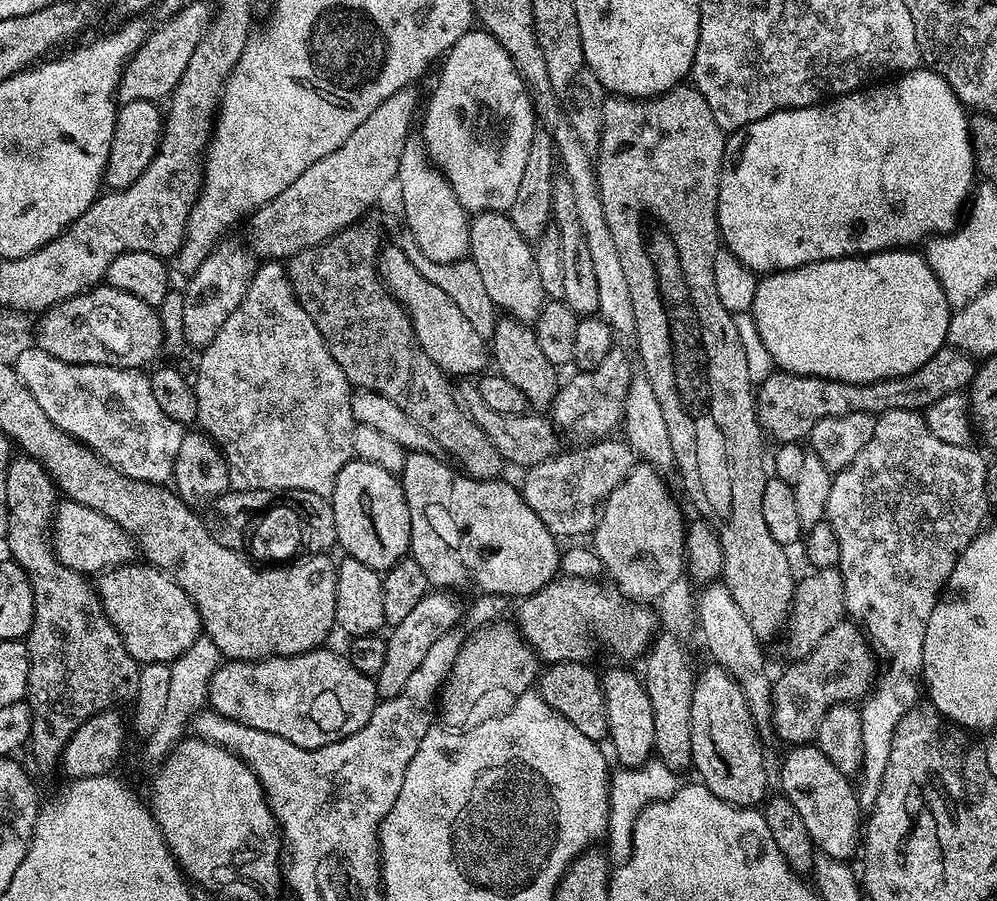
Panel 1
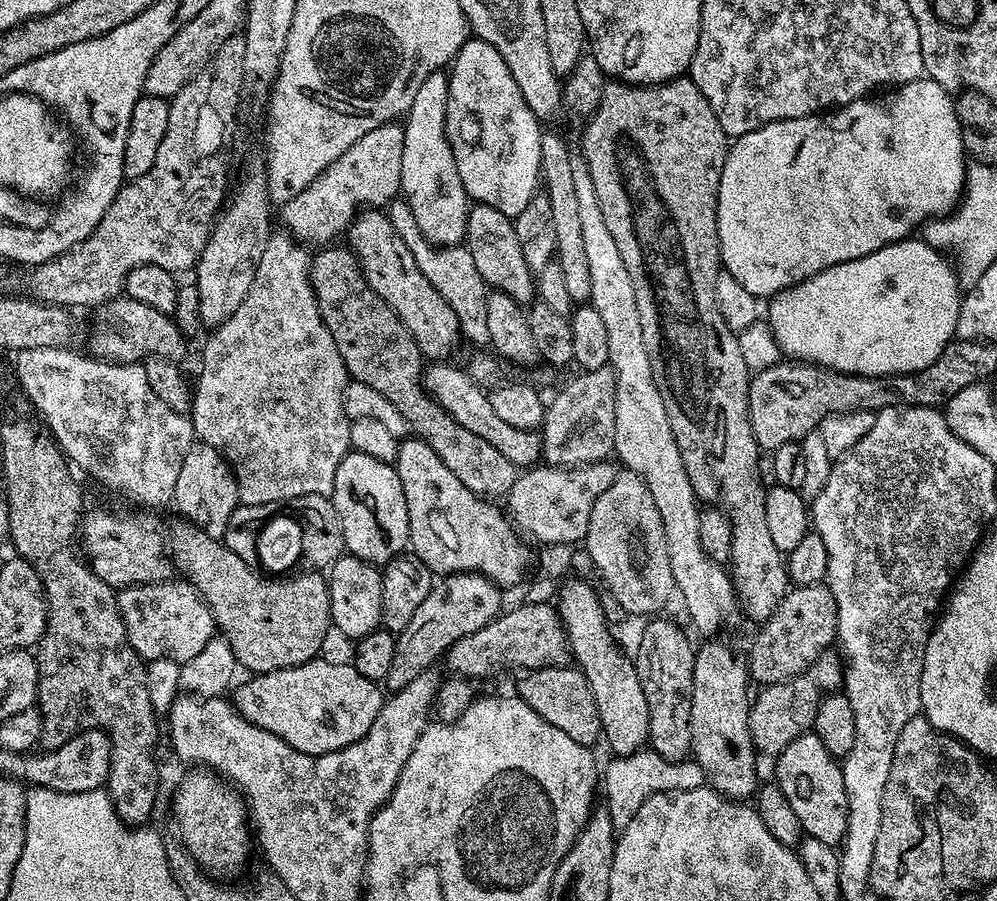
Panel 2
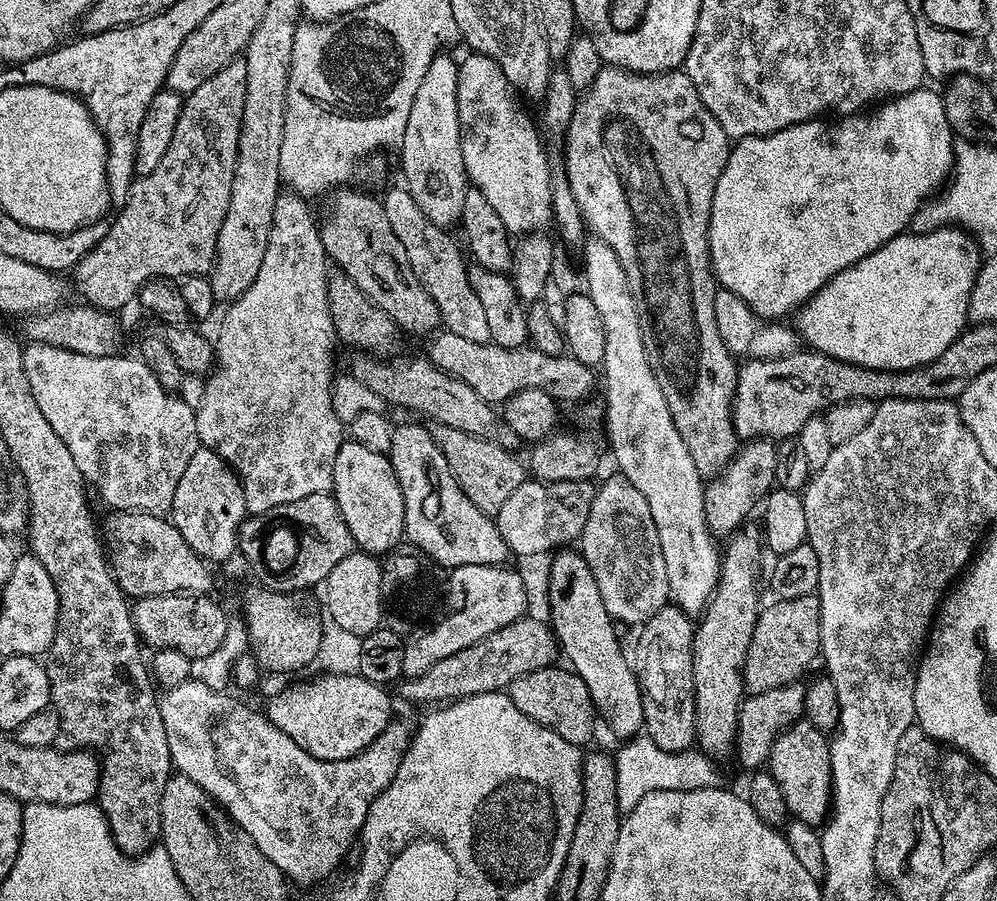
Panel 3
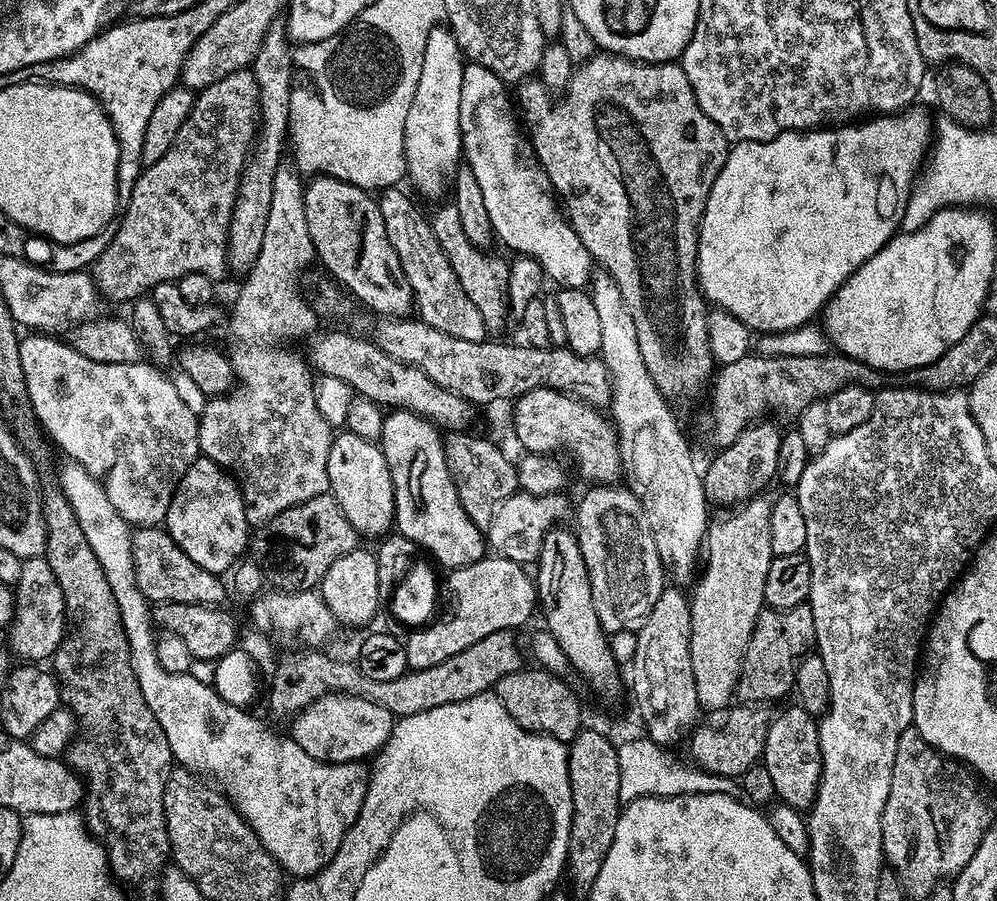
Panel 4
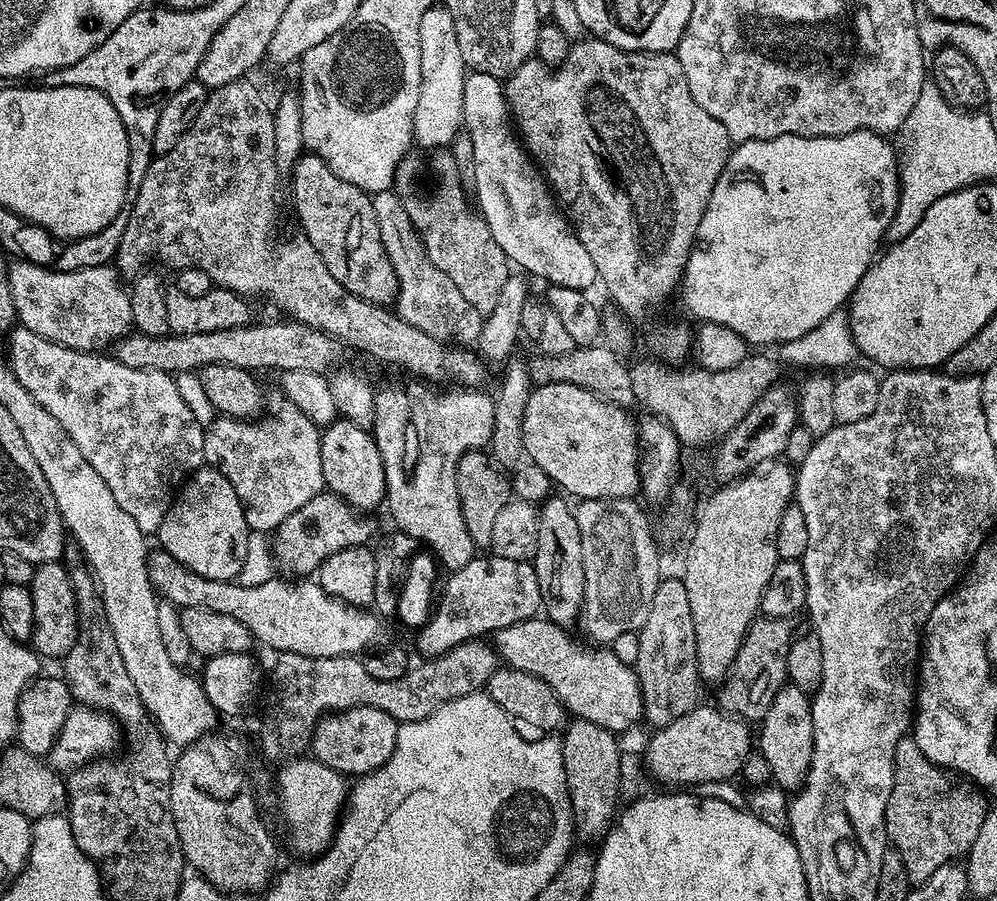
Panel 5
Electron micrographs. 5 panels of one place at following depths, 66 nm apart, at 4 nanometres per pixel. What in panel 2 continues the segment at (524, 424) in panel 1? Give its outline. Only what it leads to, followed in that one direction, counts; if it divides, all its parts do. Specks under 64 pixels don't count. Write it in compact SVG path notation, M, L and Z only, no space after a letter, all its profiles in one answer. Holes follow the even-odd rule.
M432 362L425 367L422 379L425 392L434 398L434 402L438 402L438 406L442 406L442 410L446 410L446 414L450 414L450 418L454 418L454 422L458 422L458 426L466 426L466 430L490 442L490 446L495 446L505 458L510 458L517 469L527 469L541 459L541 433L520 430L518 426L510 426L503 418L498 418L498 414L494 414L494 409L490 407L488 392L476 383L467 367L455 368L452 362Z

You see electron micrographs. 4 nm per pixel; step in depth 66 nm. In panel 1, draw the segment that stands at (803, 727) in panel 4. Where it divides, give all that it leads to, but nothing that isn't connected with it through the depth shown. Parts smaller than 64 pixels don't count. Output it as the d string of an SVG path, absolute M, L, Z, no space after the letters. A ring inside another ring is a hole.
M811 743L793 747L790 752L792 753L785 758L784 765L780 768L779 791L786 798L790 798L790 802L794 802L794 810L802 814L802 823L806 826L806 830L810 830L812 843L823 855L835 860L851 861L853 859L851 856L855 852L857 855L862 844L862 816L860 820L862 809L853 781L844 776L842 770L838 770L838 766L834 766L834 762L830 762L830 758L826 758L826 754L822 754L820 748Z

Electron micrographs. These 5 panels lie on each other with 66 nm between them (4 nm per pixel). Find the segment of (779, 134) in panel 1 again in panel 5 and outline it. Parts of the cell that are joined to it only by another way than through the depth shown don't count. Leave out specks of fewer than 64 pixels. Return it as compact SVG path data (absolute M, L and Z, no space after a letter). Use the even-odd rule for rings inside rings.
M855 132L854 134L842 134L841 136L779 136L778 138L770 138L769 140L745 140L737 143L733 147L726 166L714 186L714 194L710 194L710 202L706 206L706 214L702 214L702 222L698 222L696 242L692 246L692 253L684 267L684 279L678 285L678 296L684 299L685 310L690 315L697 316L697 321L726 326L730 330L734 330L734 334L741 336L749 346L756 346L756 344L773 344L773 346L779 346L790 342L794 338L802 338L802 334L810 334L810 330L814 330L814 326L826 322L826 318L830 318L830 314L841 311L847 305L848 301L851 300L852 292L858 286L861 278L866 274L866 270L871 266L872 261L879 257L882 251L880 243L885 243L888 235L888 227L894 218L896 207L898 206L898 198L900 197L898 154L893 145L891 148L884 140L887 139L879 132Z

